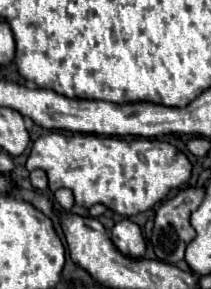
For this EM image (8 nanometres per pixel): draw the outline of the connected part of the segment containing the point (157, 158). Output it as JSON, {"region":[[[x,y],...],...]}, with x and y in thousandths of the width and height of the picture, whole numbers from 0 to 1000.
{"region":[[[237,457],[190,471],[152,498],[152,526],[133,540],[123,581],[152,588],[209,588],[227,602],[237,657],[265,664],[275,651],[332,651],[351,664],[360,706],[427,720],[445,706],[493,706],[512,727],[569,740],[569,747],[635,747],[654,734],[692,734],[787,692],[796,671],[825,671],[872,637],[891,637],[910,609],[910,567],[891,540],[844,519],[834,505],[758,484],[701,484],[701,478],[521,478],[521,471],[464,471],[464,464],[370,464],[370,457]]]}

